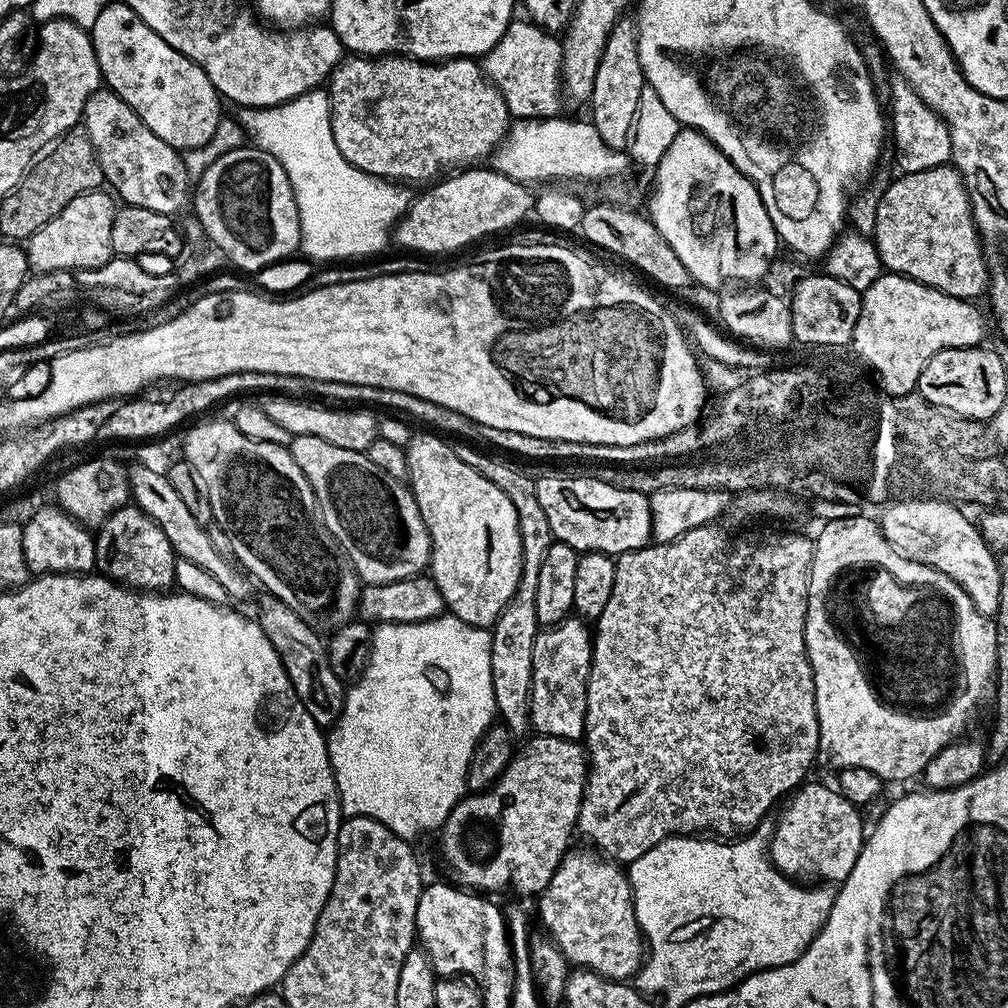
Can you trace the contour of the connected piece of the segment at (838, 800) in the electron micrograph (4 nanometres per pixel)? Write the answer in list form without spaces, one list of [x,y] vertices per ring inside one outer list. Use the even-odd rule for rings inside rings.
[[[811,782],[805,783],[803,786],[796,789],[791,793],[790,799],[787,801],[788,805],[784,808],[784,813],[780,816],[780,821],[776,824],[776,829],[773,827],[770,832],[770,859],[783,876],[791,876],[793,878],[799,878],[801,881],[808,882],[812,876],[812,872],[824,882],[843,882],[854,870],[854,866],[858,862],[860,857],[860,849],[863,848],[866,839],[866,828],[864,832],[864,820],[860,817],[861,809],[857,805],[852,804],[846,799],[844,795],[840,793],[835,787],[827,788],[824,784],[811,784]]]

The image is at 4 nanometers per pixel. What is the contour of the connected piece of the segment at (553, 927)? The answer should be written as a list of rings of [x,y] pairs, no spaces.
[[[588,851],[590,852],[565,852],[558,870],[554,870],[554,878],[550,878],[550,886],[546,886],[546,890],[539,893],[540,920],[544,923],[542,928],[556,943],[558,950],[562,950],[569,965],[588,968],[607,980],[624,982],[635,977],[646,959],[646,941],[632,905],[632,888],[628,885],[627,871],[619,863],[595,851]]]

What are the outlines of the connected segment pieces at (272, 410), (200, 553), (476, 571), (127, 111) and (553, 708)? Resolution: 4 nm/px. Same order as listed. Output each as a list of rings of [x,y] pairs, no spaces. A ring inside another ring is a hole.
[[[268,394],[263,397],[262,407],[272,421],[278,422],[278,426],[292,436],[322,438],[322,442],[330,442],[330,446],[342,446],[342,450],[367,452],[368,447],[378,439],[377,413],[364,406],[325,406],[320,402],[291,400],[285,396]]]
[[[144,464],[129,467],[127,474],[131,503],[142,509],[158,526],[162,526],[162,534],[170,538],[170,546],[175,550],[177,557],[186,562],[195,562],[200,569],[208,571],[226,589],[229,601],[246,599],[251,594],[252,588],[254,589],[253,581],[227,555],[224,557],[216,549],[215,542],[208,537],[209,529],[198,523],[194,514],[190,514],[182,498],[178,498],[174,486],[170,486],[167,475],[163,471],[155,472]]]
[[[432,430],[421,432],[424,432],[421,436],[416,434],[411,437],[407,447],[404,448],[404,453],[406,454],[406,466],[408,467],[406,480],[411,487],[412,497],[418,502],[418,510],[422,514],[422,522],[426,522],[428,533],[430,534],[430,542],[432,543],[431,578],[438,586],[438,590],[442,590],[444,607],[451,615],[462,618],[462,622],[466,622],[475,628],[491,629],[502,614],[502,610],[510,602],[510,598],[514,598],[514,590],[518,590],[518,578],[522,574],[522,542],[520,541],[520,531],[518,530],[518,514],[514,510],[513,504],[510,503],[510,498],[506,498],[506,494],[502,494],[502,490],[498,490],[498,486],[494,486],[494,482],[490,482],[490,478],[478,474],[478,470],[474,470],[474,466],[466,466],[466,462],[462,462],[462,458],[458,458],[458,454],[454,454],[452,444],[449,441],[444,441],[447,439],[443,435],[437,434]]]
[[[111,90],[93,92],[84,107],[82,127],[88,133],[90,142],[100,153],[100,165],[104,171],[107,187],[125,205],[133,204],[146,210],[158,210],[158,214],[166,214],[170,218],[175,217],[175,212],[182,211],[187,204],[189,207],[190,181],[183,155],[166,142],[162,142],[162,138],[158,138],[158,134],[154,134],[154,130],[150,130],[150,126],[146,126],[142,118],[138,118],[136,111],[126,102],[122,102],[122,98],[118,98],[118,94],[114,94]]]
[[[569,618],[537,631],[534,642],[534,662],[532,663],[531,727],[539,735],[557,736],[563,740],[580,740],[583,737],[588,671],[592,665],[593,635],[593,629],[580,618]]]

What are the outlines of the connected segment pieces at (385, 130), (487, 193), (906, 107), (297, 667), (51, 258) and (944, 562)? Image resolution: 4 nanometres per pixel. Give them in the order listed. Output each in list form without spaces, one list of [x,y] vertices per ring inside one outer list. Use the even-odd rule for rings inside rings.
[[[395,54],[375,58],[353,55],[341,59],[327,81],[326,91],[332,101],[334,142],[346,159],[362,170],[368,168],[368,148],[388,148],[384,140],[392,140],[392,132],[412,132],[420,140],[420,148],[428,148],[428,140],[436,140],[436,144],[492,144],[497,140],[500,145],[510,127],[510,113],[502,94],[472,58],[425,62]]]
[[[491,166],[469,167],[433,183],[428,189],[429,192],[422,193],[417,200],[415,197],[394,229],[395,243],[400,243],[412,252],[456,252],[483,236],[492,236],[495,232],[514,227],[534,208],[534,193],[529,185],[514,182],[514,178],[506,178]]]
[[[896,78],[892,84],[892,112],[890,108],[890,138],[896,142],[896,164],[901,173],[943,168],[951,161],[952,142],[946,122],[903,78]]]
[[[264,598],[261,602],[258,622],[266,638],[270,638],[270,646],[274,646],[294,686],[294,694],[298,694],[302,706],[306,706],[306,714],[314,718],[314,722],[321,730],[331,729],[332,725],[338,722],[344,709],[346,685],[340,681],[338,674],[334,674],[330,666],[328,649],[321,633],[311,628],[302,618],[298,618],[298,614],[294,614],[294,610],[286,606],[286,602],[275,598]]]
[[[108,190],[83,192],[58,218],[46,222],[42,230],[38,230],[26,242],[29,269],[37,273],[63,273],[64,268],[77,270],[82,268],[98,268],[114,256],[110,246],[110,233],[114,227],[114,218],[118,204],[113,193]]]
[[[948,498],[898,501],[889,503],[878,516],[880,531],[906,558],[922,562],[950,578],[956,577],[956,538],[962,534],[979,534],[979,527],[964,517],[960,508],[955,508]]]

